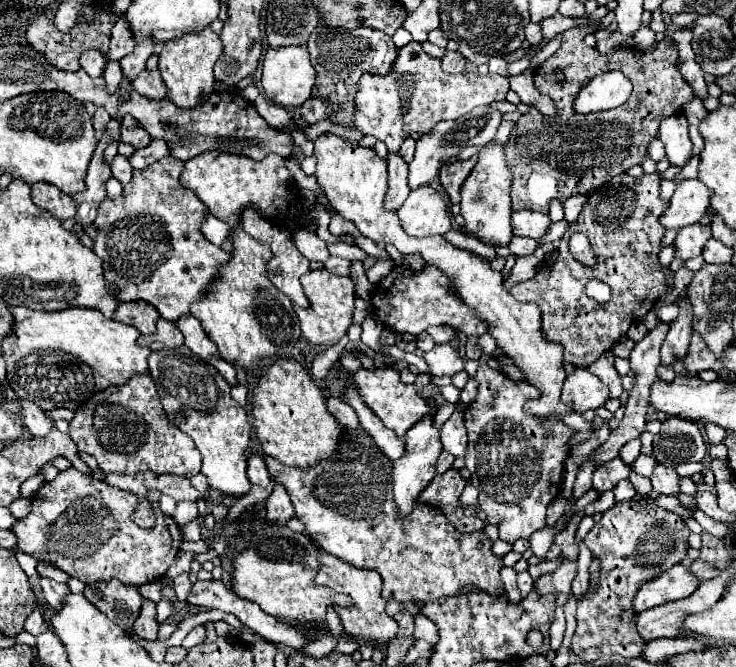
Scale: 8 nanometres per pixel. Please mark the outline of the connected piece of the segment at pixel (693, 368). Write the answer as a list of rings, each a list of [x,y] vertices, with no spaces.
[[[694,333],[692,335],[692,341],[690,341],[690,351],[688,351],[688,355],[686,355],[686,359],[684,359],[684,367],[692,373],[692,375],[696,375],[698,371],[704,371],[704,369],[710,369],[712,367],[712,363],[714,363],[714,353],[708,349],[708,345],[704,343],[704,339],[698,335],[698,333]]]

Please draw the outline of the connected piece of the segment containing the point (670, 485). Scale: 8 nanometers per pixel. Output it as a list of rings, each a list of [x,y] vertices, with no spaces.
[[[660,463],[656,465],[656,469],[652,473],[652,485],[654,485],[654,491],[664,493],[664,495],[676,495],[680,491],[676,471],[672,467],[664,467]]]

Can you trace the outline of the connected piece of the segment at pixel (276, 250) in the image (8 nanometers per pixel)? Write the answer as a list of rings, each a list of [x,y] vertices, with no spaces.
[[[250,207],[244,209],[244,213],[242,213],[242,229],[244,229],[250,237],[268,243],[268,247],[270,247],[270,251],[272,251],[272,259],[268,261],[270,281],[272,281],[284,295],[288,295],[296,305],[308,307],[310,303],[308,303],[308,299],[306,299],[306,295],[304,295],[304,291],[302,291],[300,275],[304,275],[304,273],[310,271],[310,261],[296,249],[296,245],[292,243],[290,231],[284,229],[282,225],[278,225],[278,223],[270,223],[268,219],[260,217],[260,215],[258,215],[254,209],[250,209]]]

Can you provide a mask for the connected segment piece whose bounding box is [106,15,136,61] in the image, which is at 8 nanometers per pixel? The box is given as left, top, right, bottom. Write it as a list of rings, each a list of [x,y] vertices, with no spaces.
[[[122,15],[118,19],[118,23],[112,29],[112,41],[110,41],[110,51],[108,51],[108,59],[110,61],[120,61],[122,57],[126,57],[132,49],[134,49],[134,39],[130,39],[130,29],[126,27],[126,17]]]

